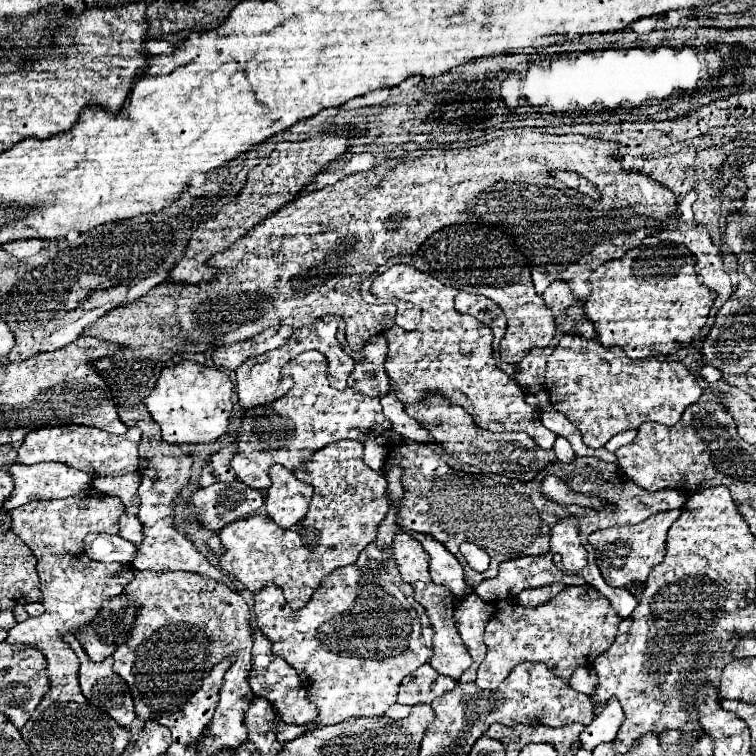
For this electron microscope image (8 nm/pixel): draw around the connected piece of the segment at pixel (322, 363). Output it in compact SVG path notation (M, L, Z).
M304 352L298 358L294 358L290 362L290 366L294 372L294 386L280 400L266 404L266 406L256 406L256 408L244 412L244 420L242 420L242 426L238 432L238 456L232 458L232 468L242 482L246 482L248 486L258 488L258 490L270 486L268 470L274 464L282 464L288 470L296 470L296 468L300 468L300 462L306 462L306 458L310 458L316 450L320 450L336 440L350 438L350 440L366 442L368 438L378 438L384 430L390 430L390 422L384 418L378 398L370 398L352 388L346 388L342 392L336 388L330 388L328 360L324 354Z

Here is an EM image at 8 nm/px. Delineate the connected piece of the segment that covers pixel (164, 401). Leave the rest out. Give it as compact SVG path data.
M182 360L160 372L156 388L146 398L146 408L162 428L168 444L210 444L228 430L232 412L232 382L228 374L216 368Z

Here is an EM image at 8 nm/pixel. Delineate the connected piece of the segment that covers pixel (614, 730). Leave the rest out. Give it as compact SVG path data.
M610 698L604 712L600 716L596 716L592 720L592 724L586 726L584 732L580 734L582 746L586 750L594 750L594 746L614 740L618 734L620 722L624 722L624 710L622 710L620 702L616 702L616 698Z

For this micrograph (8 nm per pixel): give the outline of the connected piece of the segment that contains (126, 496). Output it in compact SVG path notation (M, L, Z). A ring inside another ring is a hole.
M128 474L128 476L118 476L118 478L94 478L92 480L92 488L96 492L120 498L126 506L126 512L130 512L130 514L136 514L138 506L140 506L138 484L140 484L138 474Z

